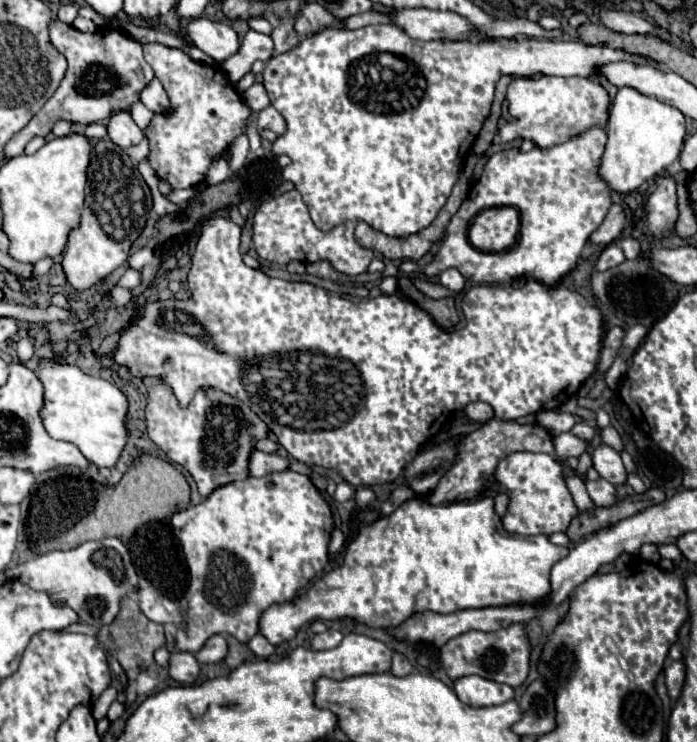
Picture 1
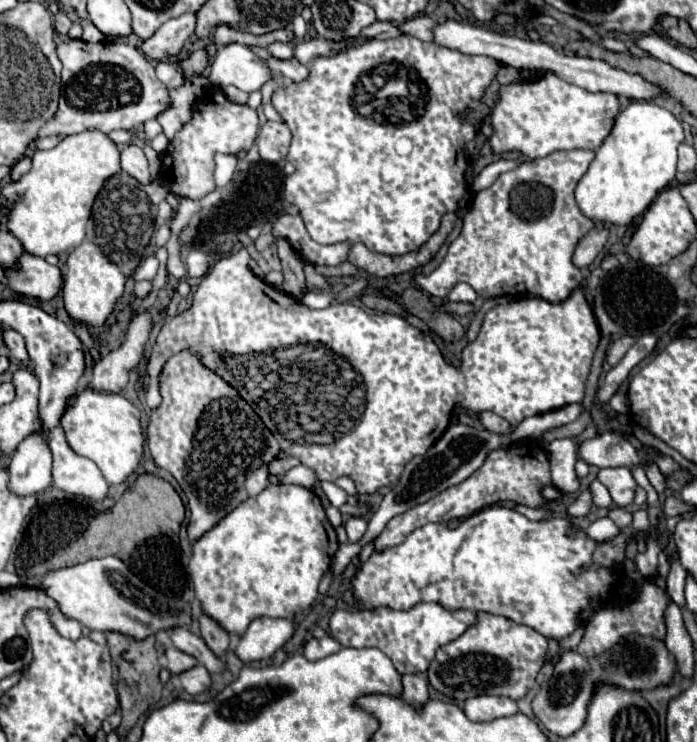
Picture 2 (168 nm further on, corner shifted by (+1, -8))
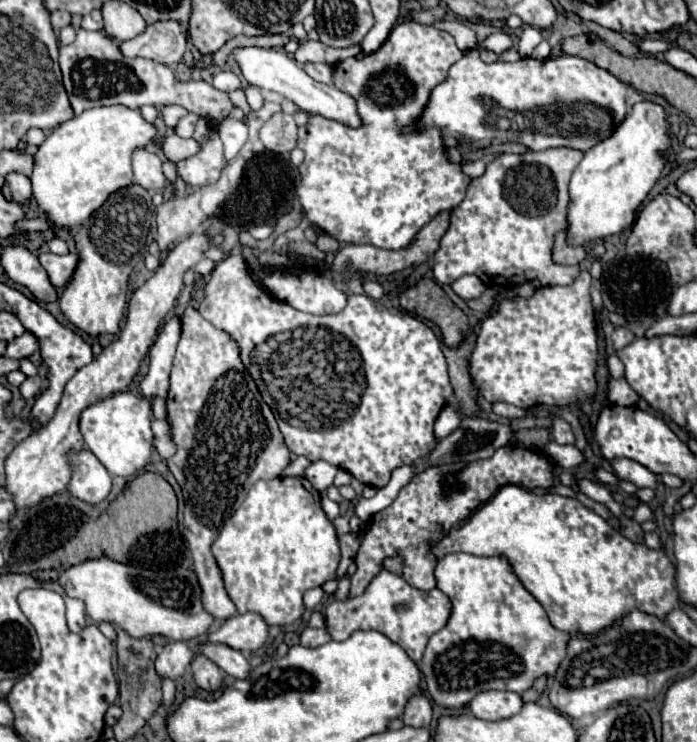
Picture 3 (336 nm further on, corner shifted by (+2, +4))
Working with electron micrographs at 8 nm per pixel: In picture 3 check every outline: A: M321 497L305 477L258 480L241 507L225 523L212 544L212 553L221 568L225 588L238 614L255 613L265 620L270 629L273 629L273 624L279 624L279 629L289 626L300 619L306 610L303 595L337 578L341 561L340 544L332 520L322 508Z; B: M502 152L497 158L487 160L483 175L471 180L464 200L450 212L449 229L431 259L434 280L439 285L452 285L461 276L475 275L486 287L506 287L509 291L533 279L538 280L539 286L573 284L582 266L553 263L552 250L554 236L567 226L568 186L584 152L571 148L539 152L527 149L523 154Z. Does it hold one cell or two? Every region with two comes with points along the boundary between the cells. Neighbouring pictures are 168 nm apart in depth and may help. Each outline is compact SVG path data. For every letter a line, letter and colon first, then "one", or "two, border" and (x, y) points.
A: one
B: one

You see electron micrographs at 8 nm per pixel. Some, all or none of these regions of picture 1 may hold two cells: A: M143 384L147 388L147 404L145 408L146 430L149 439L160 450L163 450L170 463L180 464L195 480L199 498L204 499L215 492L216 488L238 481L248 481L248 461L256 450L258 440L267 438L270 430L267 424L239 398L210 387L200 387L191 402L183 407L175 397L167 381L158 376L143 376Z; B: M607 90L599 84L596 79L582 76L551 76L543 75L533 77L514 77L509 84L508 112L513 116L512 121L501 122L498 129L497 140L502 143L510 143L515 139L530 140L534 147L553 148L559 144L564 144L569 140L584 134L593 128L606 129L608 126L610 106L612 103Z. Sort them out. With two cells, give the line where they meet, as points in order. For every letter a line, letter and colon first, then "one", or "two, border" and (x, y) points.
A: one
B: one

